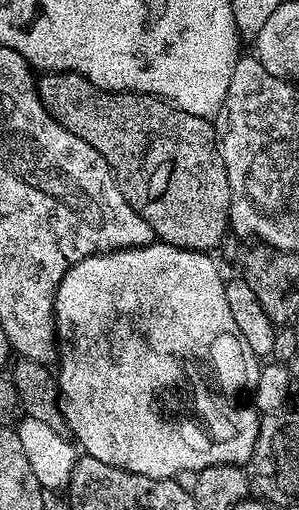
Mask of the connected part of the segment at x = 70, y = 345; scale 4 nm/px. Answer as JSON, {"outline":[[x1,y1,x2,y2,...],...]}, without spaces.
{"outline":[[154,241,141,247,123,247,116,251,88,255,73,264,63,277,63,281,59,281,57,296,53,299,55,339,59,344,59,358,56,360,57,367,55,366,57,394,66,428,70,432,73,430,72,438,84,454,99,461,107,461,107,465,115,465,125,471,139,473,152,479,172,479,184,470,198,472,211,465,220,463,245,465,252,460,262,416,256,406,246,398,247,388,251,383,251,371,249,375,251,352,239,333,239,325,235,325,235,317,231,317,225,292,226,280,221,279,221,271,217,268,213,257,204,251,192,251,170,243]]}

